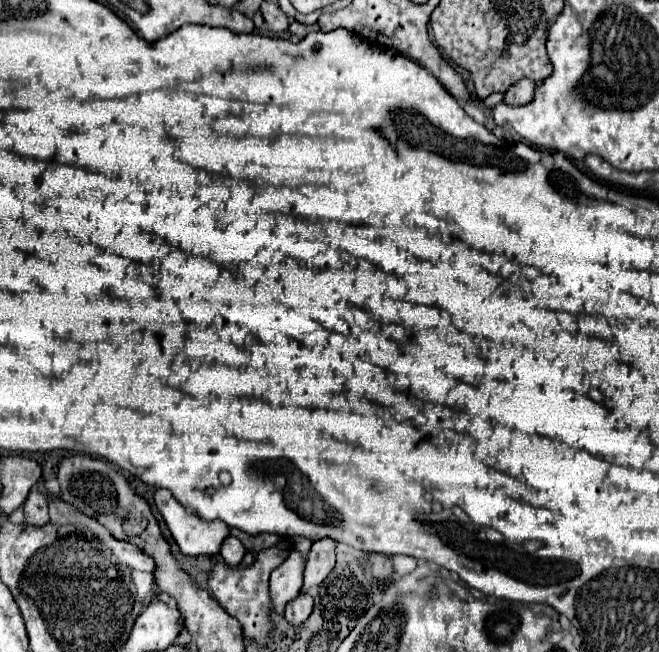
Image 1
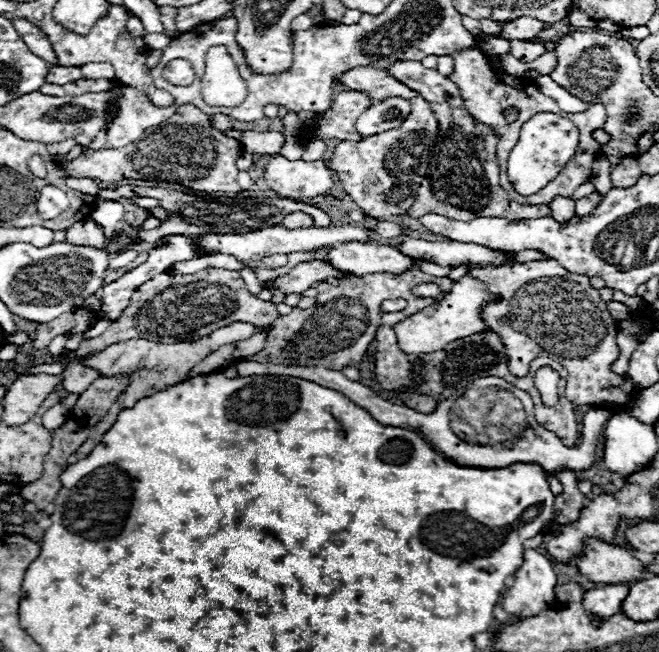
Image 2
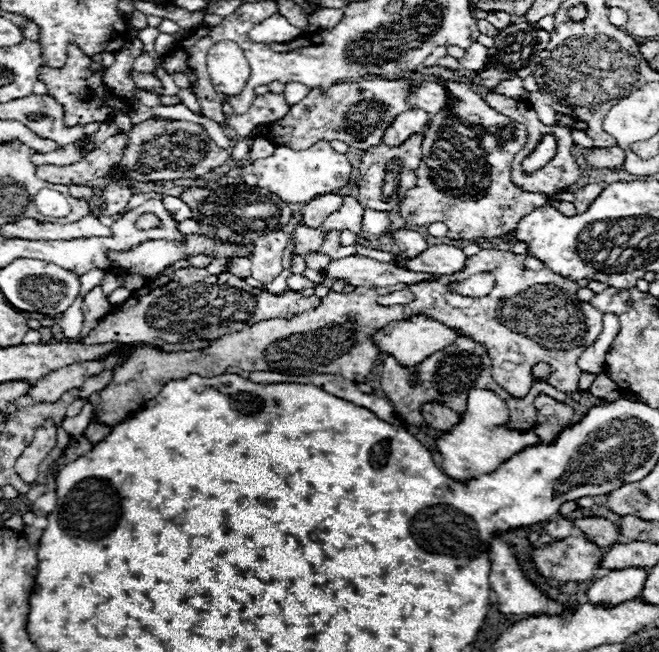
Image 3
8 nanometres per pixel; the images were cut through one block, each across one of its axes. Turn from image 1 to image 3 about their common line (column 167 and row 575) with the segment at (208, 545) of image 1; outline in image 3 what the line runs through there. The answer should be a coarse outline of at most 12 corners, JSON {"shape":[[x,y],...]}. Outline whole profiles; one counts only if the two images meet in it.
{"shape":[[502,536],[488,544],[502,614],[560,614],[524,574]]}

